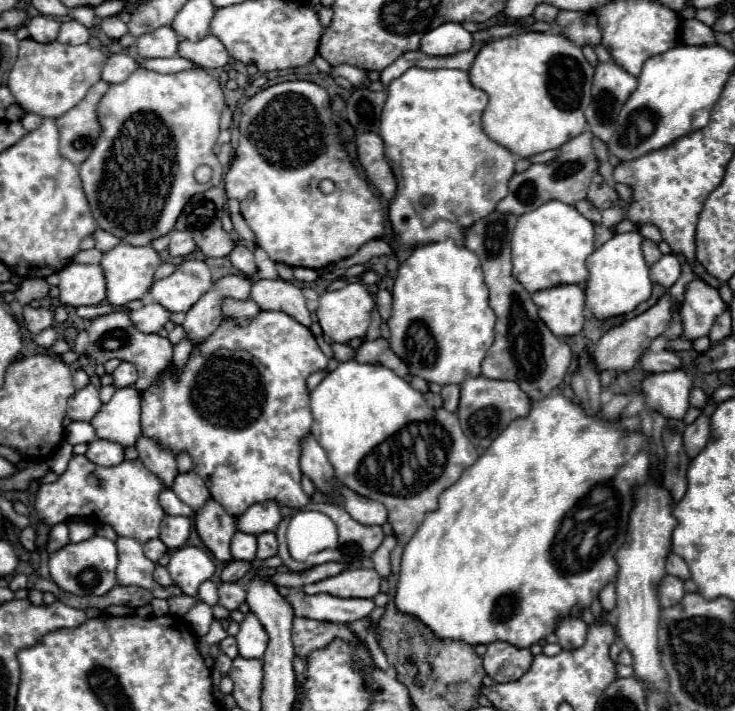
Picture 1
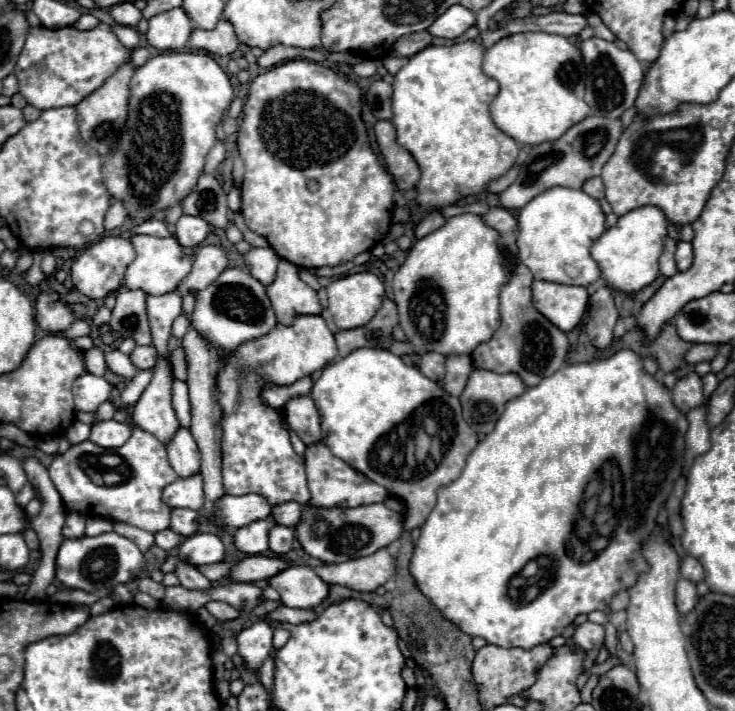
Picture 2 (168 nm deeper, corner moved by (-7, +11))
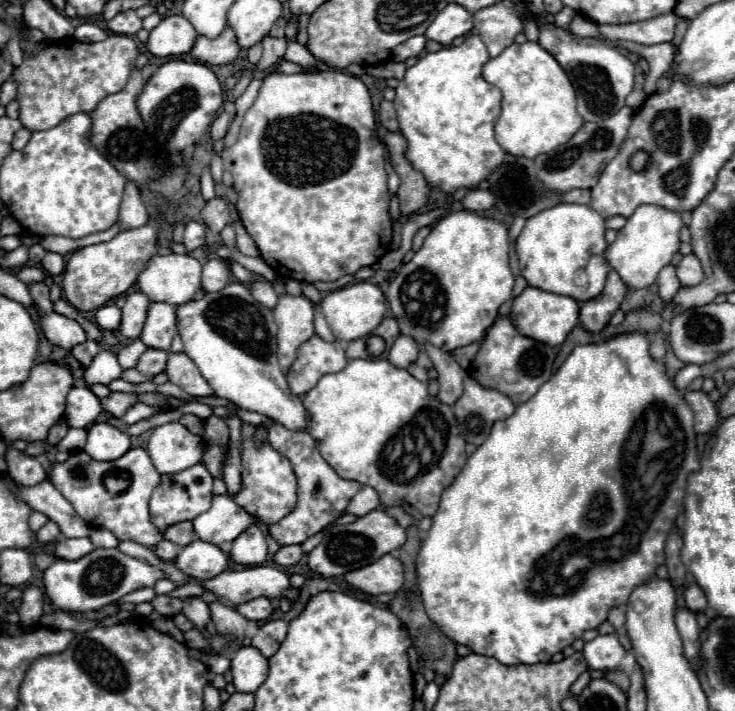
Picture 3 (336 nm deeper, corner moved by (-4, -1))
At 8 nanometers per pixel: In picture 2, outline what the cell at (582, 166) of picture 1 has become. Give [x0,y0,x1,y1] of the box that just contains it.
[500,116,622,210]

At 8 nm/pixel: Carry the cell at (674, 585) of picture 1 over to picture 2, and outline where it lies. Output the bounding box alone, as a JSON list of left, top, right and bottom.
[676,578,698,616]

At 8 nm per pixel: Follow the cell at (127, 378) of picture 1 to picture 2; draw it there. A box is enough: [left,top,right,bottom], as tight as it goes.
[130,346,158,370]

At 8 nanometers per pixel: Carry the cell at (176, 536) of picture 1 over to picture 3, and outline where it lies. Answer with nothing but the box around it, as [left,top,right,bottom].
[163,522,195,546]

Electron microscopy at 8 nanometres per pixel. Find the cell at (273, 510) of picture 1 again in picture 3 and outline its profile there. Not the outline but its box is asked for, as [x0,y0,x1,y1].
[195,496,253,546]

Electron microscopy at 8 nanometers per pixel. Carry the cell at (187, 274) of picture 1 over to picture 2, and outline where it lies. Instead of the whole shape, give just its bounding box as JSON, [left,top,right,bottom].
[178,246,228,292]

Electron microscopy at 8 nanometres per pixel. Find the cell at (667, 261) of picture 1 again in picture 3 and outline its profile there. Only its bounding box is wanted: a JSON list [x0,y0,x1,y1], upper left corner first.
[677,254,703,286]

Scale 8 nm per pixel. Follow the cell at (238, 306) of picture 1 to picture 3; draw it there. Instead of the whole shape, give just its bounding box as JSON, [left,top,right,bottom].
[177,282,307,430]

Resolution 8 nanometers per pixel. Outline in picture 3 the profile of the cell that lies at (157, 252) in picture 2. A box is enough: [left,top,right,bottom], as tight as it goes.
[137,254,201,306]

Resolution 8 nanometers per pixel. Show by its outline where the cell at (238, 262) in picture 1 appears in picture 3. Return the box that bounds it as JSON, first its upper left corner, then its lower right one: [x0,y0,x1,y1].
[251,280,277,308]

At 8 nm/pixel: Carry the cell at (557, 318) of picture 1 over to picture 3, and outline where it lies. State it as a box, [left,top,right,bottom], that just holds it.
[511,286,579,346]

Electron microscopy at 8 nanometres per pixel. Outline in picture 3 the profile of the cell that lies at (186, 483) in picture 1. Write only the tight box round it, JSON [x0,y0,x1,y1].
[147,422,205,474]

